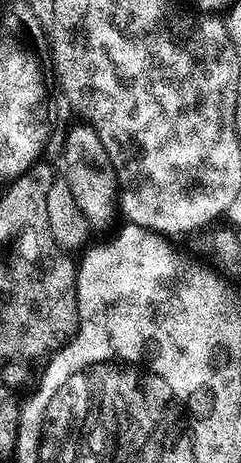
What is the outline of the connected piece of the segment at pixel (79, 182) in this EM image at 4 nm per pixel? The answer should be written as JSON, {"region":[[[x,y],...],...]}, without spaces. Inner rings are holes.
{"region":[[[77,122],[77,125],[68,130],[61,144],[57,172],[68,185],[69,192],[72,193],[73,200],[76,201],[77,208],[81,210],[92,233],[99,234],[107,231],[115,220],[115,214],[117,218],[119,210],[118,182],[109,154],[92,126]]]}

